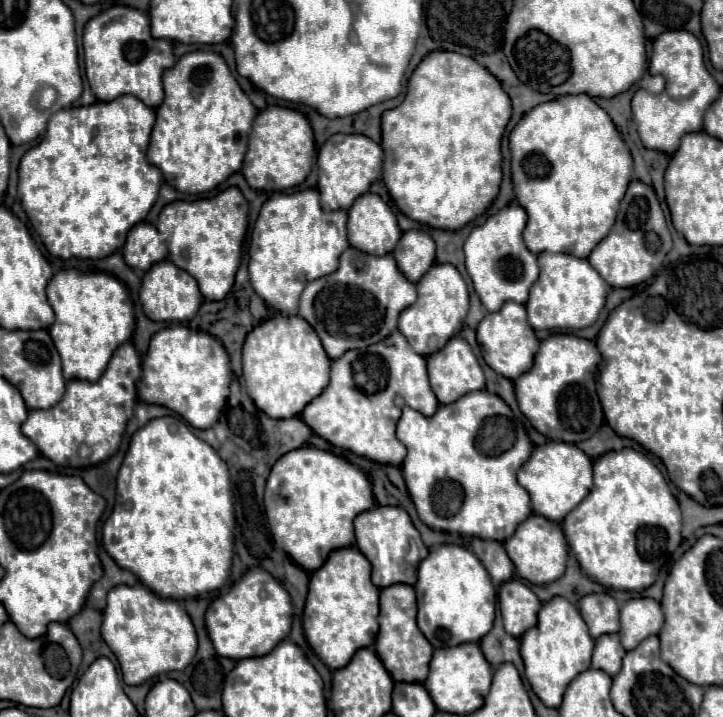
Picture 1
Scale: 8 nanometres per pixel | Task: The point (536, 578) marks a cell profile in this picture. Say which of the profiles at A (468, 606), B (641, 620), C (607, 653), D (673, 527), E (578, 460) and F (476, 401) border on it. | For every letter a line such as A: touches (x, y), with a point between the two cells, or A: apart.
A: apart
B: apart
C: apart
D: touches (565, 538)
E: touches (546, 517)
F: touches (517, 526)

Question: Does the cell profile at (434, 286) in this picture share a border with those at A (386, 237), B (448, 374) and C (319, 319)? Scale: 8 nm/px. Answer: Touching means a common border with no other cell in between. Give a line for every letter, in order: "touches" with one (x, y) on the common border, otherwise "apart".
A: apart
B: touches (443, 344)
C: touches (407, 306)

